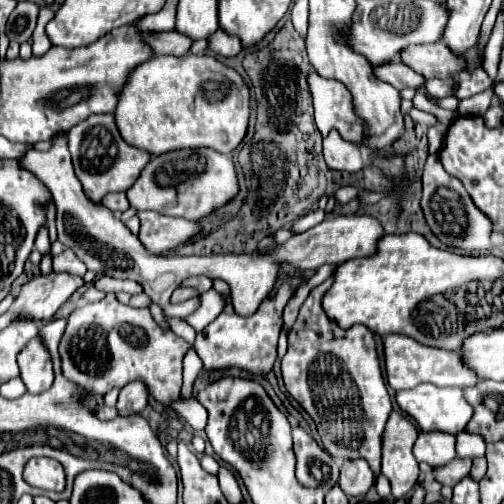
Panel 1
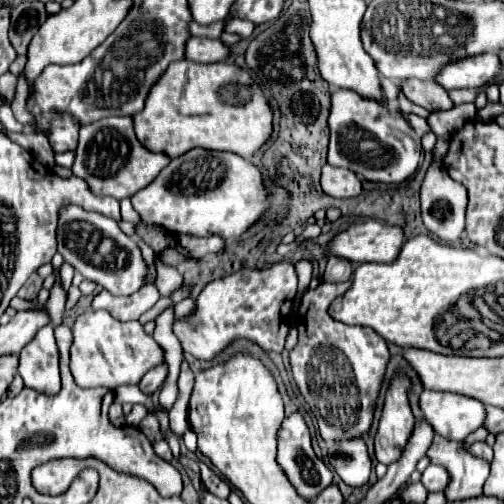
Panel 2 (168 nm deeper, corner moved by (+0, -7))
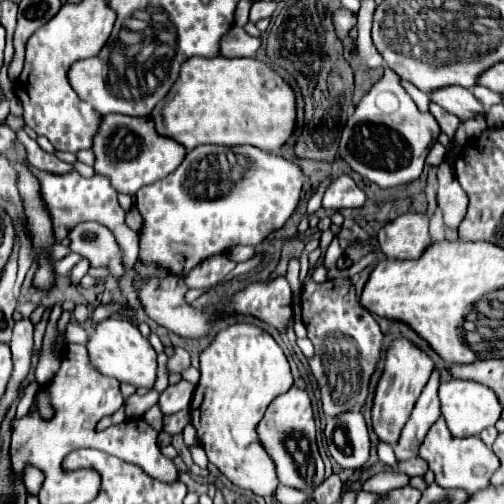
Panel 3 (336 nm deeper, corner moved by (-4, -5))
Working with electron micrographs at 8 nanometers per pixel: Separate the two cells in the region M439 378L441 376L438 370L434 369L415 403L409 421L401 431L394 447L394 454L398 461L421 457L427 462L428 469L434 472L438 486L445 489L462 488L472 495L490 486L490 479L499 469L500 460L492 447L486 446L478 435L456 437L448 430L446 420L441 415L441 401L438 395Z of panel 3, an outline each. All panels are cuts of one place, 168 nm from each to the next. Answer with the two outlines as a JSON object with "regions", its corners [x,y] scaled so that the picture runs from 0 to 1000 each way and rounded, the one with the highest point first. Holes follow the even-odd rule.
{"regions":[[[[869,734],[855,740],[843,770],[827,792],[812,835],[806,837],[796,855],[794,869],[782,887],[782,901],[790,915],[802,915],[829,907],[829,893],[835,887],[847,857],[875,823],[875,796],[869,784],[873,774],[875,746]]],[[[879,823],[863,835],[835,887],[829,907],[843,913],[849,931],[861,937],[869,964],[883,970],[917,968],[937,982],[948,972],[972,964],[972,950],[992,927],[992,913],[976,893],[964,885],[948,863],[929,867],[905,867],[889,853]]]]}

